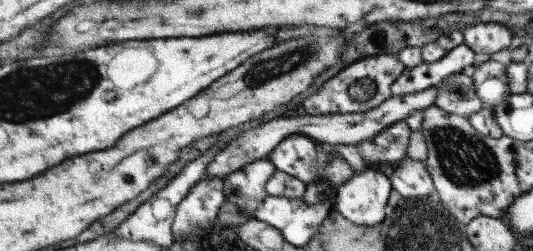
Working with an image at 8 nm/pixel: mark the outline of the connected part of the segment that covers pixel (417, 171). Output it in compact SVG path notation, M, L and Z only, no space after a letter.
M409 157L402 159L394 168L392 181L394 190L401 196L401 201L423 200L434 192L433 180L426 171L425 163Z

